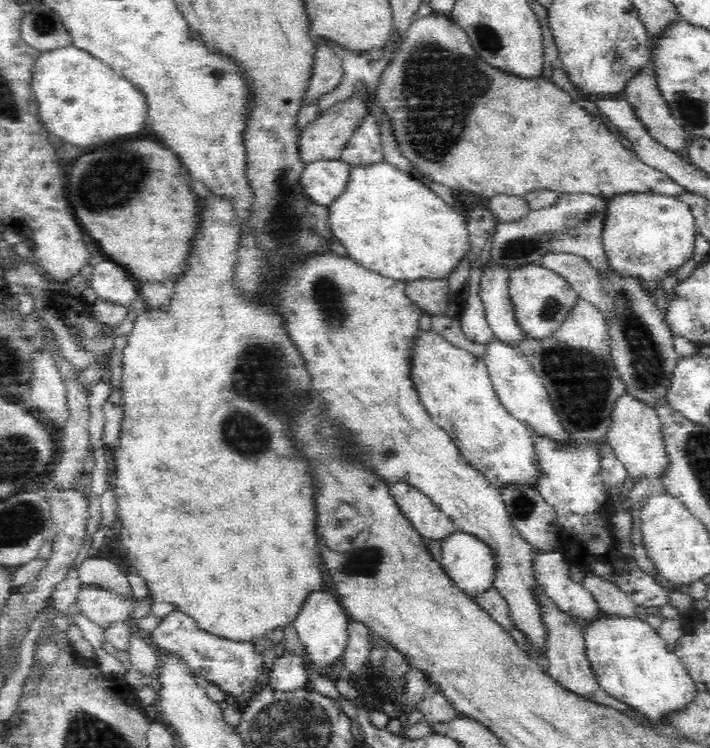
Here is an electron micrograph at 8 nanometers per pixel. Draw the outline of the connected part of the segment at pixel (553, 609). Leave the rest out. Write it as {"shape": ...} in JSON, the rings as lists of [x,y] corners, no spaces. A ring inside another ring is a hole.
{"shape":[[[534,570],[534,582],[532,585],[532,593],[534,593],[534,601],[538,603],[538,617],[542,621],[544,627],[544,656],[546,668],[549,675],[557,680],[564,688],[585,696],[586,698],[598,702],[598,704],[605,704],[612,706],[619,711],[630,715],[630,709],[626,705],[618,702],[618,699],[612,698],[602,690],[594,676],[591,662],[589,661],[586,649],[586,625],[578,622],[578,620],[567,615],[561,608],[548,596],[545,588],[538,583],[538,575]]]}

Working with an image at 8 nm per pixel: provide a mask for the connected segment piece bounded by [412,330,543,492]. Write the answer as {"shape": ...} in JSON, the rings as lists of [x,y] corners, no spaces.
{"shape":[[[421,331],[413,354],[412,378],[433,421],[439,424],[458,447],[470,467],[484,475],[490,487],[500,491],[510,487],[530,487],[537,490],[542,476],[536,443],[531,430],[514,418],[500,402],[493,387],[485,359],[445,341],[434,331]]]}

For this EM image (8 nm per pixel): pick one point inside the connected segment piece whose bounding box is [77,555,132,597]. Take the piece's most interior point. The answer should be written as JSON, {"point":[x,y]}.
{"point":[104,573]}

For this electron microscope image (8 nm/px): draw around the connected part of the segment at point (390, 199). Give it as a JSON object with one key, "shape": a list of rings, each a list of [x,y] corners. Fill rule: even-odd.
{"shape":[[[385,161],[374,166],[356,166],[352,168],[351,177],[344,191],[331,205],[329,223],[335,232],[336,238],[341,242],[342,246],[347,249],[348,256],[352,257],[357,263],[360,263],[364,268],[370,269],[372,272],[378,273],[387,279],[402,281],[407,284],[415,280],[433,281],[447,279],[453,275],[456,267],[462,264],[462,261],[470,260],[470,231],[469,220],[467,219],[466,211],[460,207],[452,207],[448,202],[445,202],[440,196],[436,195],[424,183],[421,183],[414,176],[407,172],[399,170],[392,164],[387,164]]]}

